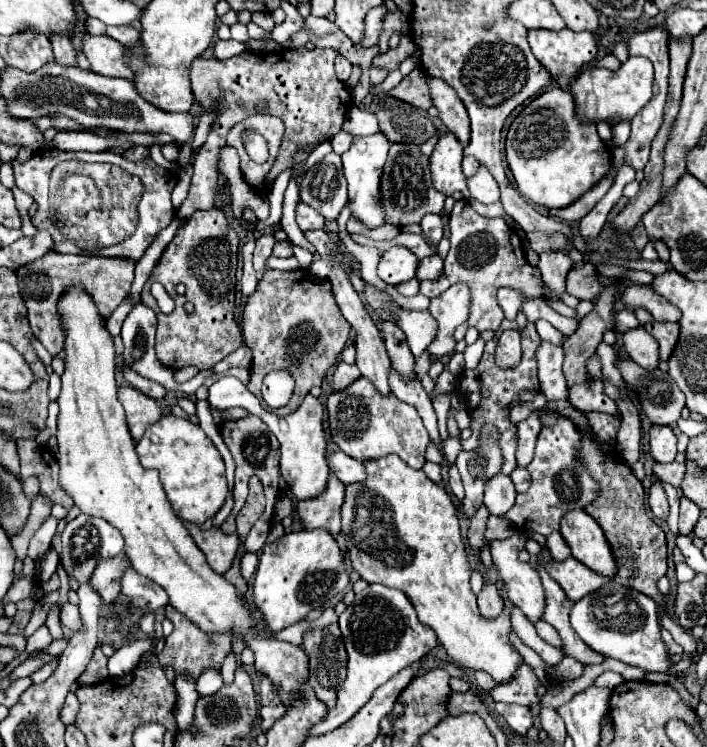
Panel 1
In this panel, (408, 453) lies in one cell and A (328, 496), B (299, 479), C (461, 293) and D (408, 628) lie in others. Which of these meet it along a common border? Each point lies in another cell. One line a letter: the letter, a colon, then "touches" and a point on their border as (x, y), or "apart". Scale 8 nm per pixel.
A: apart
B: touches (325, 410)
C: apart
D: apart

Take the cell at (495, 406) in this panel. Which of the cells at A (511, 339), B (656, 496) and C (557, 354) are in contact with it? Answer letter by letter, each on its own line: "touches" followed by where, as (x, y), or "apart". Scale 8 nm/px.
A: touches (520, 349)
B: apart
C: touches (536, 366)

